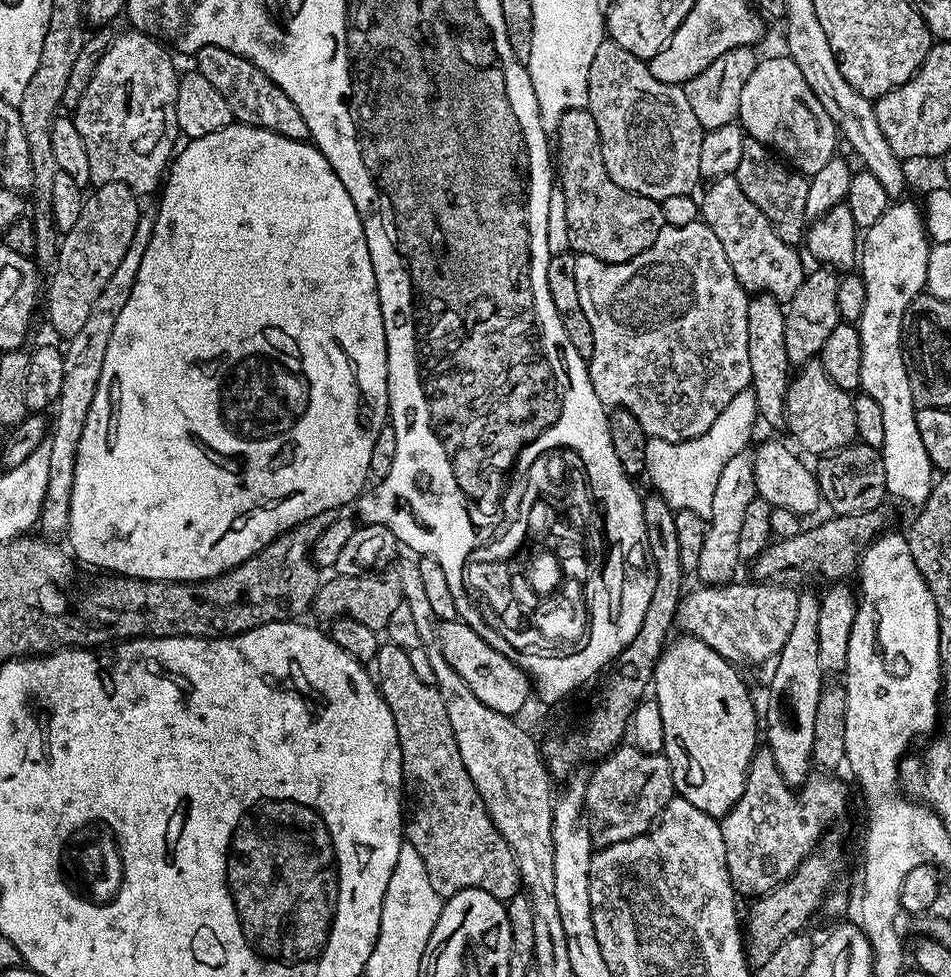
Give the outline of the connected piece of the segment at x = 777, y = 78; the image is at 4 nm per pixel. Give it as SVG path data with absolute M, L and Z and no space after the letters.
M787 54L768 56L759 61L742 86L738 123L751 139L762 142L783 158L795 171L811 178L838 152L837 128L830 115L822 110L814 92Z

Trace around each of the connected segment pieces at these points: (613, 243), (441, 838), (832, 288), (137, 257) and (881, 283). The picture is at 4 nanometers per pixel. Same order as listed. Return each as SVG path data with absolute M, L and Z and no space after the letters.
M587 107L572 108L566 114L562 114L554 133L554 172L566 202L563 223L568 225L568 247L573 253L593 256L607 264L617 264L626 262L654 246L658 234L666 226L660 201L640 196L637 192L628 192L610 178L606 162L602 162L598 126Z
M391 642L381 643L376 652L374 679L381 698L386 702L386 706L390 706L390 714L394 714L394 726L398 730L398 742L402 750L403 791L406 793L407 816L404 835L407 843L412 844L414 850L418 850L422 862L426 862L430 886L434 886L441 898L477 888L486 890L499 900L511 900L522 888L515 856L506 839L491 821L474 782L470 782L470 774L466 774L466 766L462 766L462 754L458 754L458 742L454 742L454 730L450 730L450 718L446 714L446 705L443 704L438 690L418 678L414 666L410 663L410 654L406 654L402 646L394 646Z
M816 266L805 275L802 286L786 302L786 354L789 365L803 366L819 357L826 338L834 331L834 326L842 323L838 314L838 282L840 276L831 267Z
M145 199L140 205L138 226L134 230L134 238L130 238L130 246L126 254L122 254L122 262L118 262L114 274L110 274L110 282L94 298L94 306L90 310L90 318L86 318L82 330L67 341L68 348L63 349L64 371L62 373L62 394L54 405L54 413L50 420L50 479L47 481L46 498L42 504L38 532L49 542L60 542L67 537L70 526L70 494L74 490L74 470L78 442L82 442L82 429L86 426L86 414L90 414L90 402L94 402L94 390L98 390L98 378L102 378L102 362L106 362L106 346L110 346L110 334L114 334L114 322L118 322L118 314L122 314L122 306L126 306L126 298L130 298L130 290L134 290L134 278L138 278L138 266L142 266L142 254L146 254L146 246L152 237L156 221L157 201Z
M906 199L889 203L886 214L882 214L882 218L878 218L878 222L867 228L862 236L858 271L866 282L866 310L862 310L862 318L858 321L862 342L860 388L863 395L874 398L882 409L882 423L886 425L882 455L888 496L897 496L904 504L922 506L932 493L934 469L918 434L917 406L904 365L902 333L904 311L926 288L930 239L921 205L911 204Z

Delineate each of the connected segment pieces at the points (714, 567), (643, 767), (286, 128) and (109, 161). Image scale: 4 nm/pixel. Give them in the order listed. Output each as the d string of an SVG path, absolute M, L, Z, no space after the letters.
M747 451L734 454L726 466L722 466L722 475L718 478L718 486L714 489L714 506L710 506L710 514L706 518L708 533L702 546L702 558L698 562L695 575L704 586L723 586L733 579L736 564L741 563L738 550L738 534L746 515L746 506L754 502L757 496L756 479L752 473L752 456Z
M621 746L599 761L587 777L584 807L593 845L607 846L641 836L663 816L672 800L672 771L668 759L658 752L643 752L635 746Z
M205 42L194 53L194 60L196 60L195 71L200 72L202 78L206 78L206 82L210 82L210 86L214 86L214 90L218 90L218 94L222 94L222 98L226 98L226 106L230 106L233 117L239 123L249 124L252 128L268 128L271 132L276 132L279 136L285 136L291 140L307 141L309 139L306 122L302 118L302 114L298 114L298 106L294 106L292 97L286 95L284 89L279 88L275 80L268 77L268 73L258 70L258 66L254 66L254 62L250 62L230 50L214 46L210 42Z
M127 30L117 35L105 50L84 93L74 109L74 119L82 142L86 142L86 158L90 158L92 184L99 186L122 182L137 194L152 194L161 187L166 169L177 147L176 136L176 82L178 71L172 65L168 52L159 39L143 30Z

